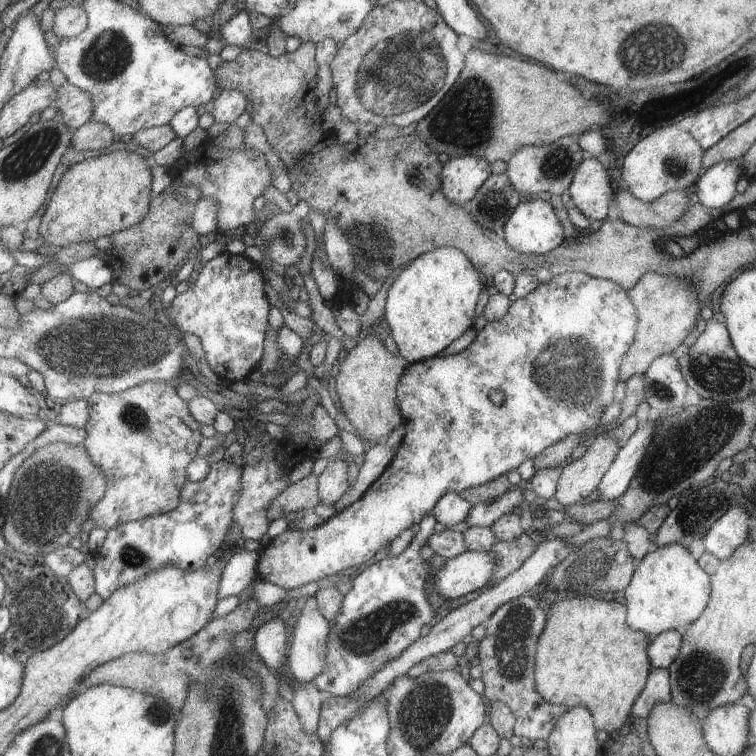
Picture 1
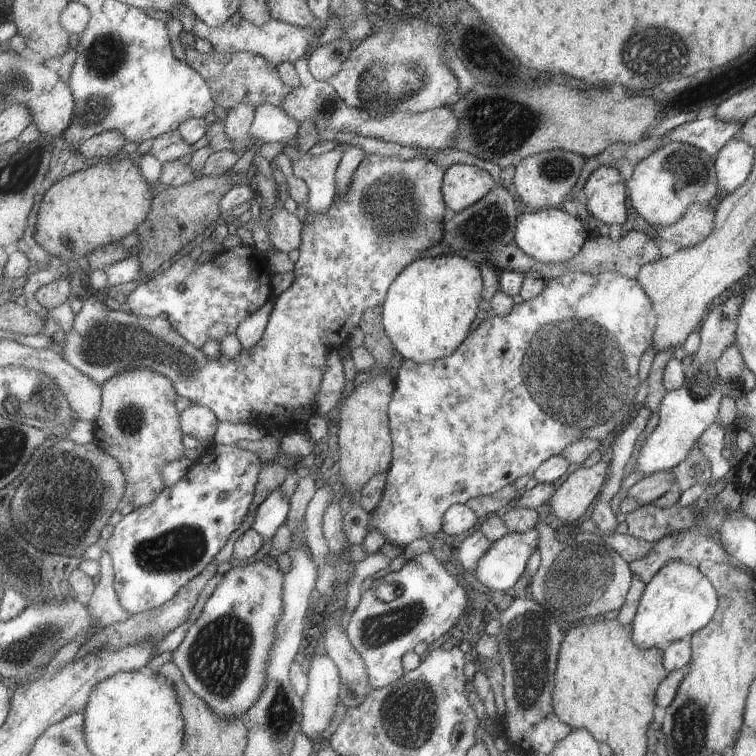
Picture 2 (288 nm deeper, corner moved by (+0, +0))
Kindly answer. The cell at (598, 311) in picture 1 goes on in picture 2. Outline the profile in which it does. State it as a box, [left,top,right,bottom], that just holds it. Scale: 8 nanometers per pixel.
[369,272,657,546]

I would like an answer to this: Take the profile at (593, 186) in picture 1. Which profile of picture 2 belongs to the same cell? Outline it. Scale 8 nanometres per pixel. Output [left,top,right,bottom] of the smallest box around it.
[583,166,627,224]

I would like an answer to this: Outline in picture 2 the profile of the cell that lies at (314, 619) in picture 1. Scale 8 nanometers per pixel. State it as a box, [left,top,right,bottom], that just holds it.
[303,654,343,740]

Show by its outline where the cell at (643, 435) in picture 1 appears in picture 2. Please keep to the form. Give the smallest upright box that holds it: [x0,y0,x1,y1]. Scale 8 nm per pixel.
[633,296,743,476]

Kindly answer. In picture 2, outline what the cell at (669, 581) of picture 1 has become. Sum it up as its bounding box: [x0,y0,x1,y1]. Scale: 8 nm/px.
[633,562,719,672]

